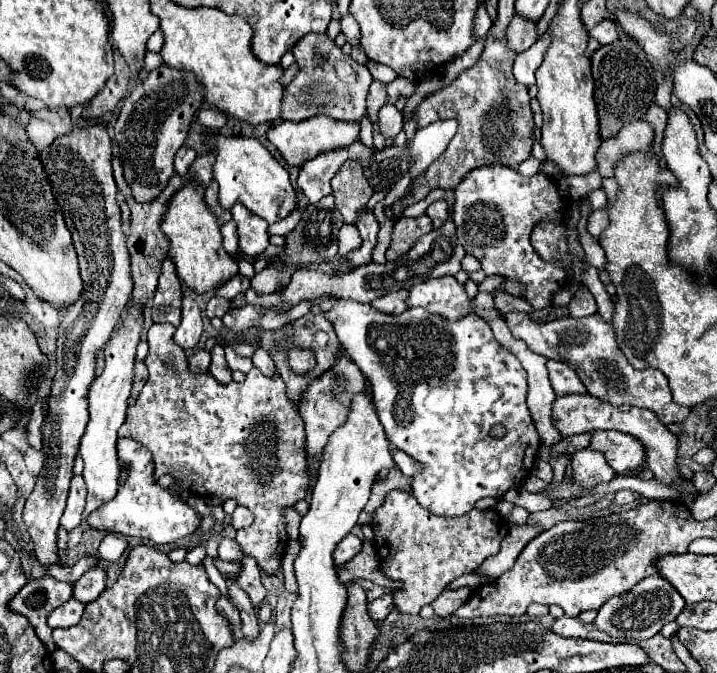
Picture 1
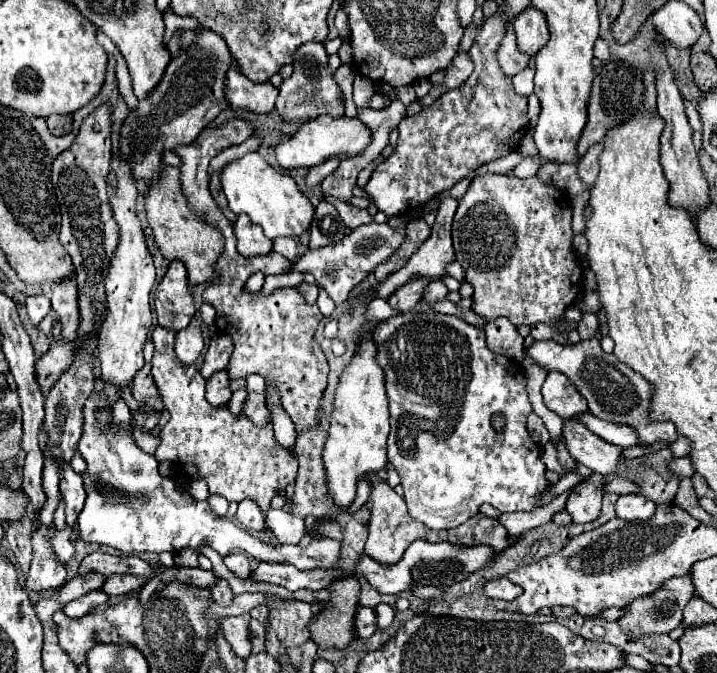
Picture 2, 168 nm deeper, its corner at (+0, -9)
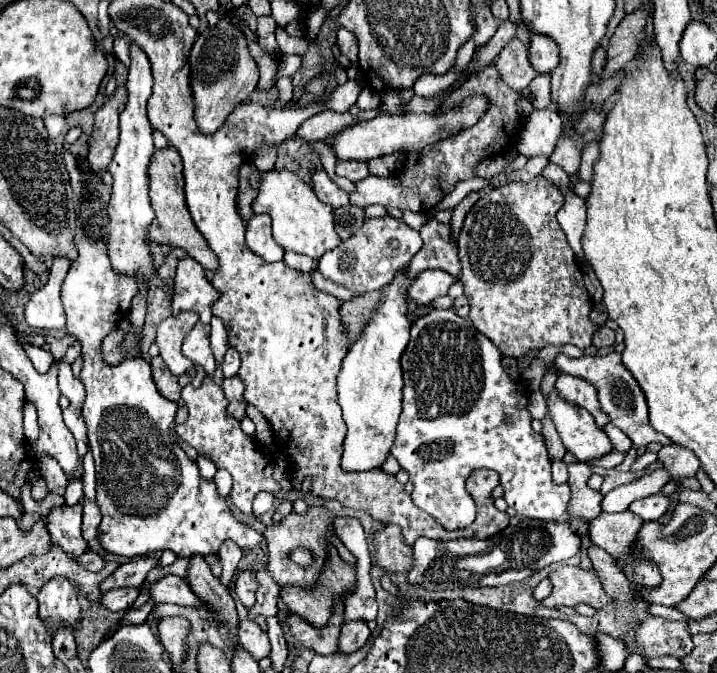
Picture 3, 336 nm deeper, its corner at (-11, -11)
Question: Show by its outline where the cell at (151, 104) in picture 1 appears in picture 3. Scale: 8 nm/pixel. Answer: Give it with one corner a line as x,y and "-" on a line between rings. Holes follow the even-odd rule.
244,5
244,13
240,9
232,9
228,17
222,17
214,27
202,31
192,47
190,67
192,67
192,91
194,91
194,105
196,105
196,123
202,133
214,133
230,115
230,111
248,99
248,95
256,89
258,83
258,67
256,61
250,57
248,41
244,39
242,31
232,23
232,15
236,19
244,19
248,29
256,35
256,15

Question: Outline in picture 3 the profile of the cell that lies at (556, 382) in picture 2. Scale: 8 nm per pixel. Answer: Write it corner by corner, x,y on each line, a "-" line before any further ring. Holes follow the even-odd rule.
562,373
562,375
558,377
558,381
556,381
556,389
560,391
560,395
562,395
566,401
584,407
584,409
596,419
596,425
598,425
600,429
604,429
604,425
610,423
608,415
600,409
598,391
596,391
596,387
592,387
592,383

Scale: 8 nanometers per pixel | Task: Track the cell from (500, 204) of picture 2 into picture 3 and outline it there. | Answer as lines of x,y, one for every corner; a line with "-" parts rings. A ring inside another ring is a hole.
536,177
528,183
510,181
478,199
478,203
468,211
464,227
456,239
462,265
458,281
464,285
464,295
468,297
470,321
506,357
524,359
528,351
566,343
584,351
592,345
592,335
598,329
598,325
588,317
592,301
584,289
582,273
564,231
556,221
556,213
562,203
564,197
560,189
544,177

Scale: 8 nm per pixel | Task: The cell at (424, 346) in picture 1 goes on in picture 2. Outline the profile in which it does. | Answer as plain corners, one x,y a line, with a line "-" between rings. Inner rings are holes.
411,311
367,325
357,335
357,341
365,339
373,339
377,349
375,361
385,371
391,413
387,455
401,477
405,503
413,519
429,529
453,529
477,515
483,503
497,507
501,513
529,511
537,505
535,497
543,493
549,483
545,479
541,447
527,431
527,417
533,411
527,379
519,365
487,347
483,329
465,323
455,315
-
493,415
505,417
503,431
495,431
491,423

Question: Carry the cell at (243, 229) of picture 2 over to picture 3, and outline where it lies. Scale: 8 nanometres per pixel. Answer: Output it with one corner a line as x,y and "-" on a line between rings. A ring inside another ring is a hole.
254,215
248,221
246,227
246,245
260,255
264,261
274,263
274,261
282,261
284,253
282,247
274,243
272,239
272,231
270,231
270,217
268,215

